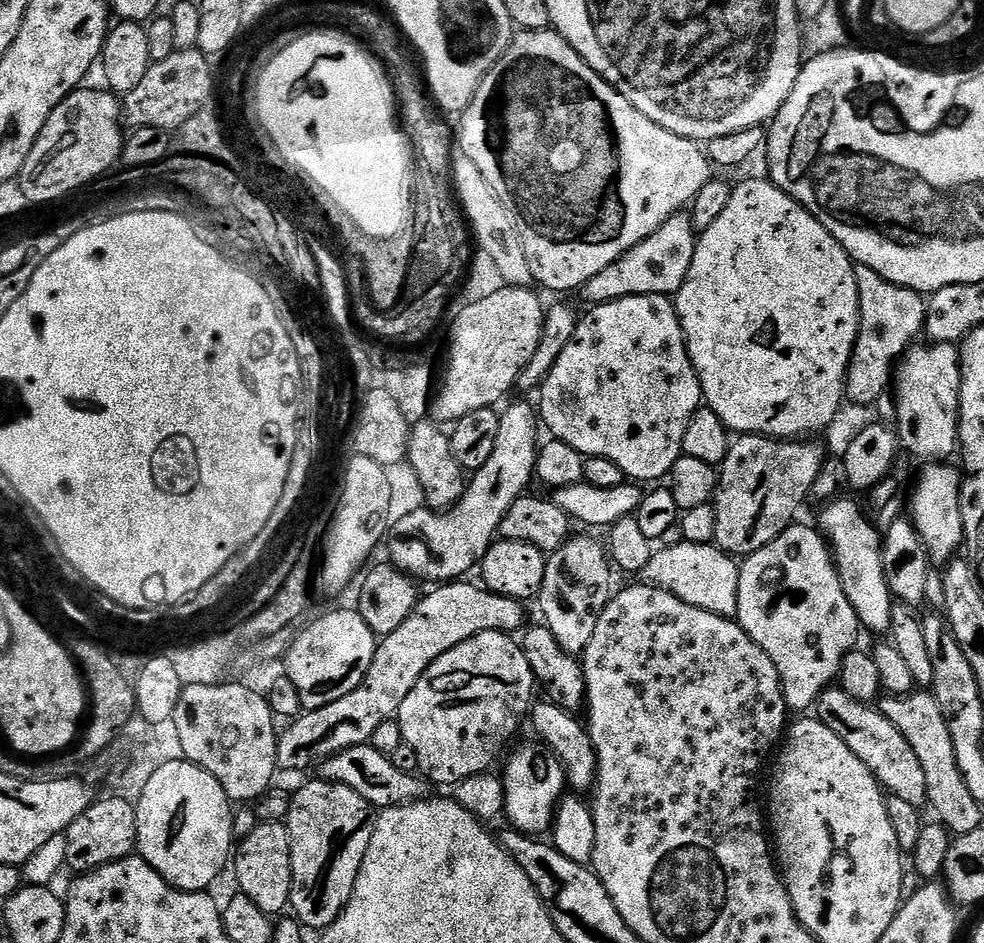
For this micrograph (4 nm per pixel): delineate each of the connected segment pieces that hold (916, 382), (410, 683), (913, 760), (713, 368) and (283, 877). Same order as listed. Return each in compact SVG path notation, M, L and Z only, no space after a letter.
M924 342L924 345L913 346L904 353L899 361L898 367L894 372L894 392L896 388L896 424L894 431L898 437L898 444L901 449L904 448L912 456L917 456L923 462L944 462L949 458L947 456L956 456L958 452L958 441L960 439L960 349L956 344L933 344Z
M444 582L433 587L429 596L421 595L416 601L414 610L406 618L406 622L402 622L402 626L398 626L398 630L394 630L394 634L383 637L377 643L374 660L370 662L370 668L366 670L358 687L350 690L350 694L338 698L338 702L330 702L330 706L313 708L296 716L288 724L289 728L285 732L283 729L279 733L276 742L277 769L284 771L285 768L288 772L300 772L303 768L310 767L311 764L313 766L323 764L324 761L342 750L369 743L374 730L378 730L378 726L382 726L382 722L395 717L406 694L410 694L410 690L414 690L418 678L422 678L422 674L426 674L430 665L438 658L442 658L442 654L446 654L446 650L454 650L454 646L483 632L516 634L521 631L522 625L525 623L525 621L523 622L524 612L520 609L523 608L521 601L511 600L505 596L495 596L475 583L473 583L474 585L464 583L468 582Z
M829 686L816 700L814 716L822 722L822 726L834 730L834 734L838 734L850 750L854 750L885 793L902 798L913 806L923 805L927 801L926 774L922 774L922 766L918 766L918 758L914 750L910 750L910 742L898 734L896 727L879 710L860 704L838 686Z
M744 180L733 187L726 210L715 220L710 230L699 233L694 258L682 286L674 294L676 316L688 348L688 361L696 371L700 383L700 395L708 409L718 416L732 434L766 436L773 440L804 438L807 432L823 433L828 429L841 405L845 403L844 380L848 377L848 363L860 333L860 299L856 286L856 268L848 251L832 237L798 202L777 188L771 180Z
M259 823L250 835L239 841L234 852L234 868L236 864L236 884L239 895L250 898L258 910L267 916L276 918L280 912L289 907L290 898L290 838L287 827L283 823Z

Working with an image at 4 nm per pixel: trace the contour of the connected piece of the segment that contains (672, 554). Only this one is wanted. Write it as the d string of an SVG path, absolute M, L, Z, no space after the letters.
M682 542L666 550L653 552L640 576L645 583L666 590L687 605L706 609L708 613L716 613L728 619L735 617L739 565L733 557L715 545Z

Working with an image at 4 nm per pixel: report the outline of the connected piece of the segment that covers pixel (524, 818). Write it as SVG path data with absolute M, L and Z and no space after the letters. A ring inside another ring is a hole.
M520 748L508 760L502 773L504 786L503 815L513 829L521 834L547 833L553 818L553 812L566 788L563 772L548 769L550 760L547 755L539 756L532 748Z

